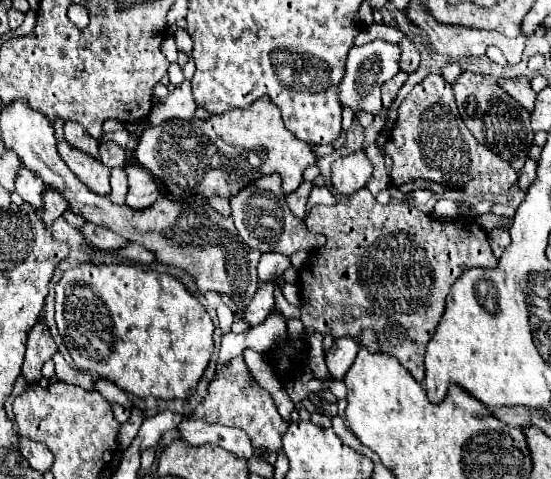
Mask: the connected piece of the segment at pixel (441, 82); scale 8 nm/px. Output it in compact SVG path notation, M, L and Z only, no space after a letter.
M427 75L405 97L399 107L395 127L385 143L385 153L393 159L391 181L395 185L415 179L429 179L441 185L465 189L467 193L475 195L503 193L517 181L513 167L475 141L463 121L459 121L453 89L441 75Z

